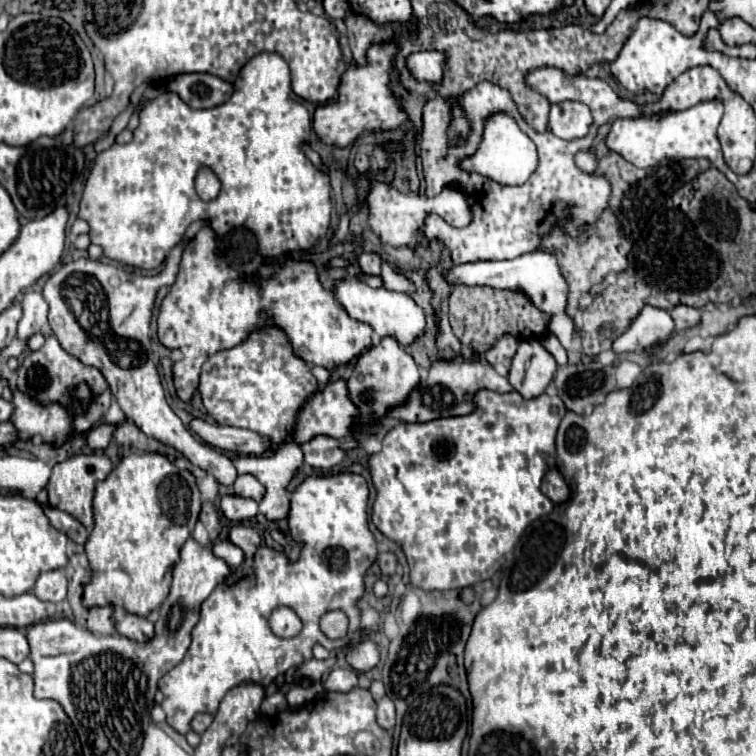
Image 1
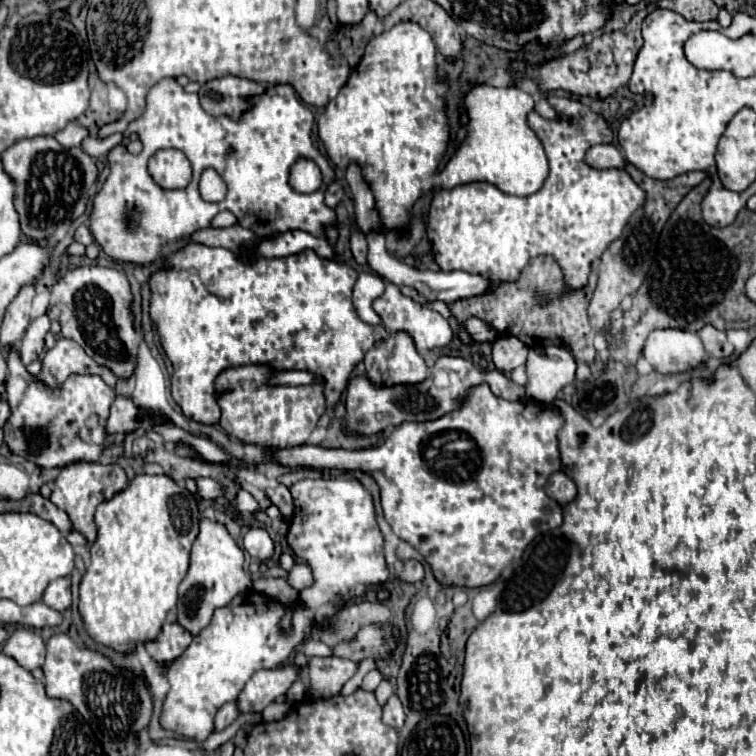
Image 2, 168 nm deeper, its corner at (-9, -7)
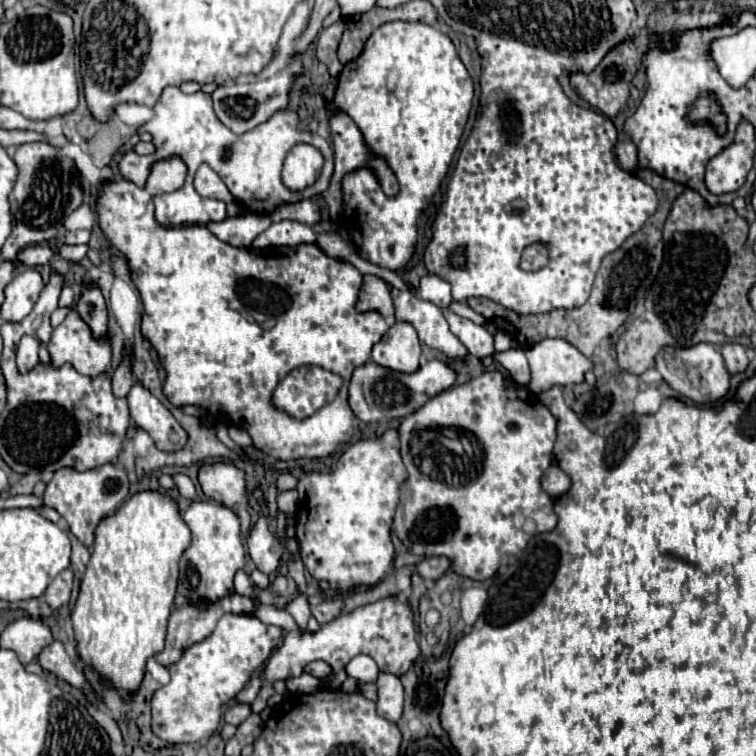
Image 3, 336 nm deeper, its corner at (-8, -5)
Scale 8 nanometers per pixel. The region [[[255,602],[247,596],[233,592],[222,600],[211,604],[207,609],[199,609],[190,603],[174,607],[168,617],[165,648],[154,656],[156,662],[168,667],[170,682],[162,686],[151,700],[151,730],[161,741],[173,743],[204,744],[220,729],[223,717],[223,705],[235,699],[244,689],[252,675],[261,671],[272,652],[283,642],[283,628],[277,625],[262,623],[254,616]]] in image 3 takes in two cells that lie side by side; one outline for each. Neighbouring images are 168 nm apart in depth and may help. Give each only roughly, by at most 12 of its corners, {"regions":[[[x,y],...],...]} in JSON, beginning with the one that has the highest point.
{"regions":[[[233,592],[207,609],[190,603],[168,617],[165,648],[169,667],[204,640],[225,613],[250,614],[255,602]],[[225,613],[151,700],[161,741],[204,744],[283,642]]]}

